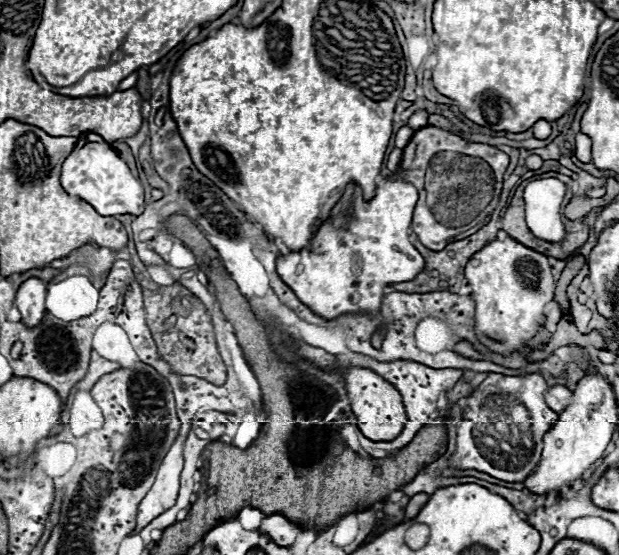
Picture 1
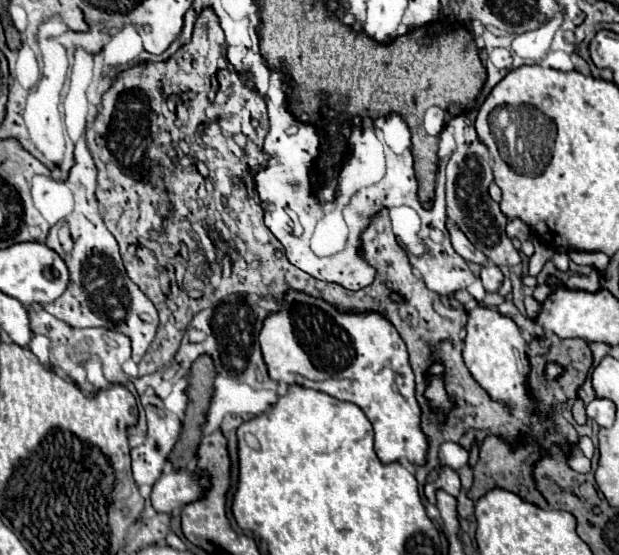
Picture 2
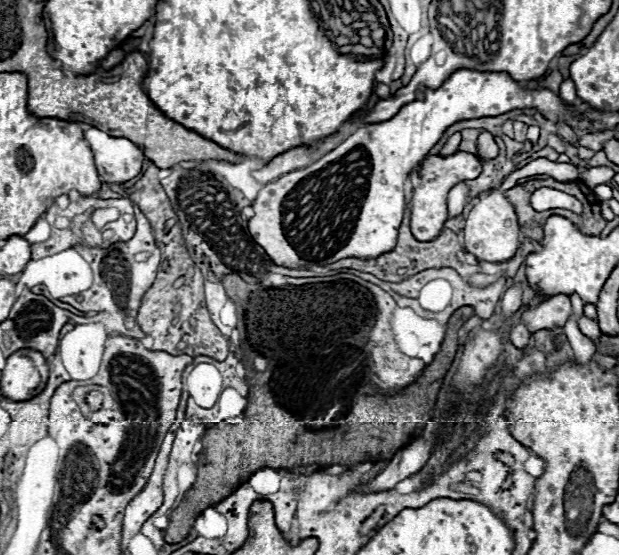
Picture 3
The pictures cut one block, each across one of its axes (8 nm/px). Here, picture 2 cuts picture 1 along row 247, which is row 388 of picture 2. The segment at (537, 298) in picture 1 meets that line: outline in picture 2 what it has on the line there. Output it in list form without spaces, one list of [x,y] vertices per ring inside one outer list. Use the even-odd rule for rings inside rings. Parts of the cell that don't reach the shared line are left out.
[[[484,304],[468,310],[466,322],[466,340],[464,340],[464,362],[474,376],[474,380],[498,402],[514,400],[518,408],[526,414],[532,414],[534,402],[526,394],[526,376],[530,372],[526,358],[526,340],[520,334],[516,322],[508,316],[502,316],[498,310],[490,310]]]

